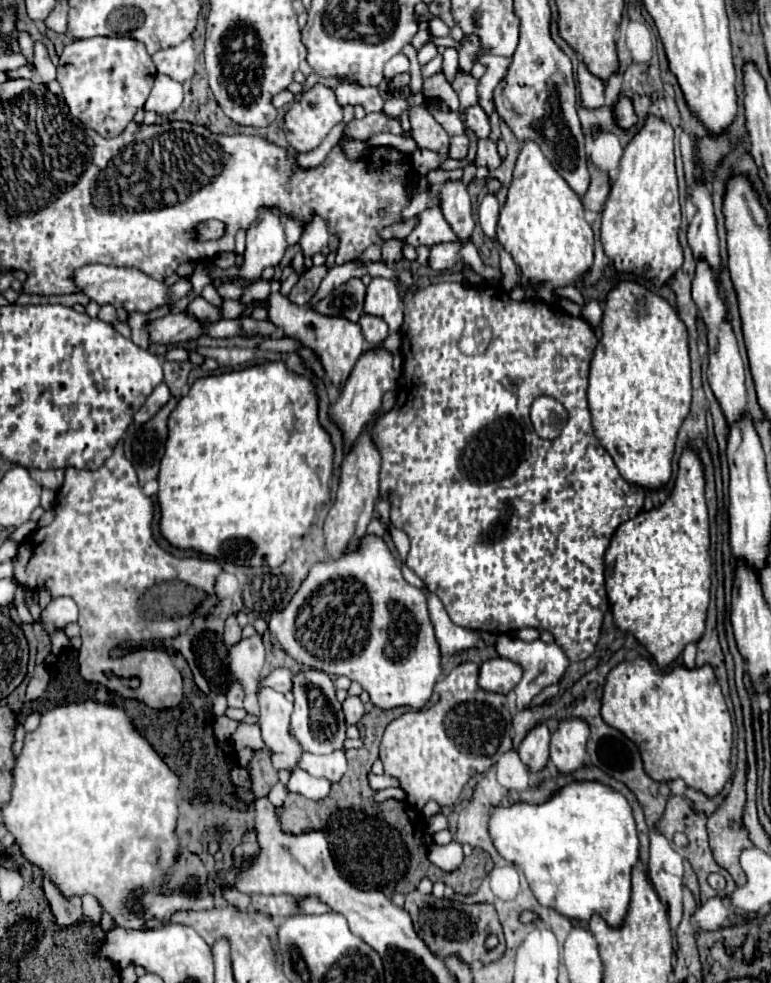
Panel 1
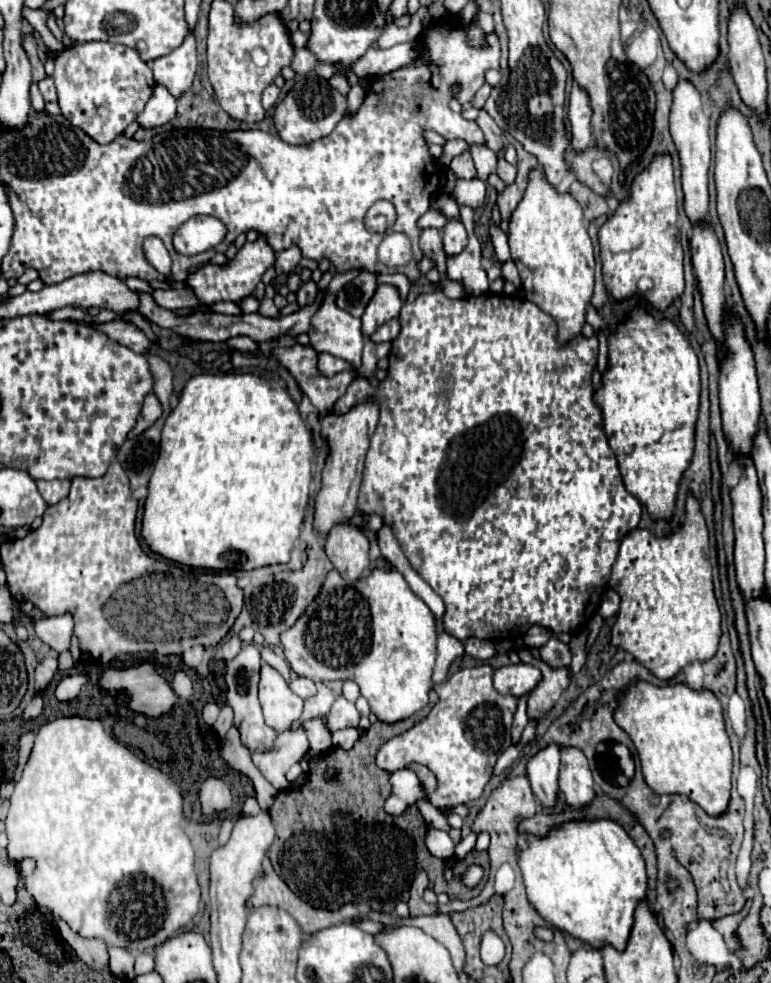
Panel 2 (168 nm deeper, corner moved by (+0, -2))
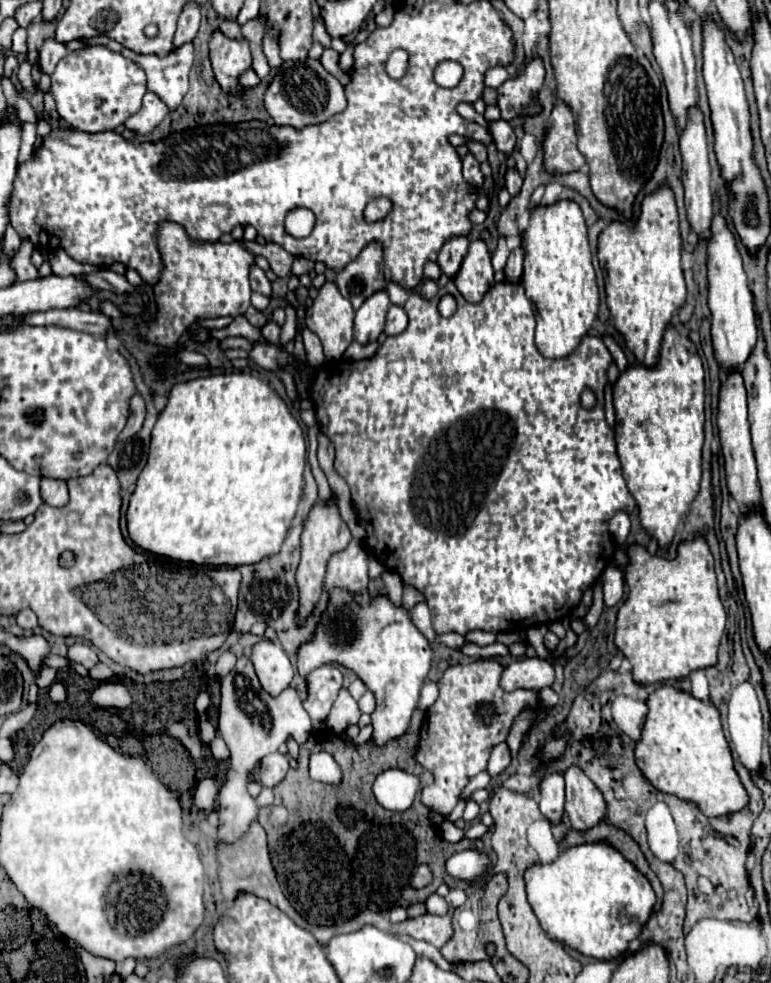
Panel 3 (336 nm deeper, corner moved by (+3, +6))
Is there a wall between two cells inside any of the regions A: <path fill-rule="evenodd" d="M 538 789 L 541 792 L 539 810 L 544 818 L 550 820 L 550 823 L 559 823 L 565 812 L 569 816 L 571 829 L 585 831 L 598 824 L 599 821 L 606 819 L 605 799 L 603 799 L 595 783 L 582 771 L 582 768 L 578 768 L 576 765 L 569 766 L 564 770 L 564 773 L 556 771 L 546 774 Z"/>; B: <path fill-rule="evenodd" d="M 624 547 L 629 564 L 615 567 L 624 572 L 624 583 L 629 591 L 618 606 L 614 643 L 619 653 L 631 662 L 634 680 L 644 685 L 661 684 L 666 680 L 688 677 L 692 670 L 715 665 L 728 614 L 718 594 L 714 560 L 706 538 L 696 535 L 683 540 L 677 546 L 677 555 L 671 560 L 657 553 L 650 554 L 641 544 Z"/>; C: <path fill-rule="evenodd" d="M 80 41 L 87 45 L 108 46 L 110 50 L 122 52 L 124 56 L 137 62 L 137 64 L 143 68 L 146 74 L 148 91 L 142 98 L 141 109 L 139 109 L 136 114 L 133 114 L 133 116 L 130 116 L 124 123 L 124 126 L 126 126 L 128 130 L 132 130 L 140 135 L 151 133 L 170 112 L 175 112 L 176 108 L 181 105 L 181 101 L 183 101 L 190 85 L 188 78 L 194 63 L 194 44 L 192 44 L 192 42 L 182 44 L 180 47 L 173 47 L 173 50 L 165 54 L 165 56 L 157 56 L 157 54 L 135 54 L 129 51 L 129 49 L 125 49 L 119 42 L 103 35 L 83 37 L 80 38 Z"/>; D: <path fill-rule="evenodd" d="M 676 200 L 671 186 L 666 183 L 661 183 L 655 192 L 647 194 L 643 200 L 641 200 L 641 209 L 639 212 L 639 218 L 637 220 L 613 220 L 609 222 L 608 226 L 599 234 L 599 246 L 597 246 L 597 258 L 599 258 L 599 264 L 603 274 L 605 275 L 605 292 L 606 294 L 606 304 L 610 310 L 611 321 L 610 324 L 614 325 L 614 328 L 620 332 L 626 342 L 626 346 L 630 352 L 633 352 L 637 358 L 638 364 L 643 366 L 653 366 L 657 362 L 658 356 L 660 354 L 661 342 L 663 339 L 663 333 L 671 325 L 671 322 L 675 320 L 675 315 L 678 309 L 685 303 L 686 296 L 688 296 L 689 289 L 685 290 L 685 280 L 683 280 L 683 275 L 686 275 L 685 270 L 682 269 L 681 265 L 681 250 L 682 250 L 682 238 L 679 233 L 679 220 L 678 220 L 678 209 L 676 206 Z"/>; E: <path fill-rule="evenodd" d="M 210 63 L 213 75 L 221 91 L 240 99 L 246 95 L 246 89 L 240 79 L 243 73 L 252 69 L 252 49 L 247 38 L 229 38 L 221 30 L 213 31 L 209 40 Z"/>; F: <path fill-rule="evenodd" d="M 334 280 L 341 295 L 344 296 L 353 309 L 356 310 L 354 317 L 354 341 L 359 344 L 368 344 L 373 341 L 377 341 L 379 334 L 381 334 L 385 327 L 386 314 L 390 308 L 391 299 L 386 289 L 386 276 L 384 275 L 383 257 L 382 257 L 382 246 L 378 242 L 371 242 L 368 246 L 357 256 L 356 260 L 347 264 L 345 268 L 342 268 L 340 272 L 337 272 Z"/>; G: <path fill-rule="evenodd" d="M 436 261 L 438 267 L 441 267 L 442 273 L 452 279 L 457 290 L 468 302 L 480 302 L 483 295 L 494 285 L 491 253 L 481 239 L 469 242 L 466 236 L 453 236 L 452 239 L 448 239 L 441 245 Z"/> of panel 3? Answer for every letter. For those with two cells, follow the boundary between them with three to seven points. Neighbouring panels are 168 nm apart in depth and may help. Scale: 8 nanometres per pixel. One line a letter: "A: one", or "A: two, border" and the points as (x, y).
A: two, border (564, 773), (564, 792), (564, 811)
B: one
C: two, border (148, 91), (152, 91), (170, 111)
D: one
E: one
F: two, border (385, 289), (377, 289), (357, 310)
G: two, border (470, 242), (460, 266), (452, 278)

